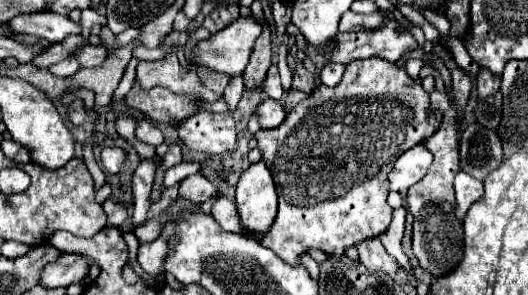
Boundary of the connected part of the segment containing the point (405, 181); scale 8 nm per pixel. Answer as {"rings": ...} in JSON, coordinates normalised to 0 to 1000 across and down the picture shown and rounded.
{"rings":[[[786,492],[778,512],[767,512],[744,559],[737,607],[737,641],[767,654],[778,627],[797,614],[820,546],[820,525],[801,498]]]}

